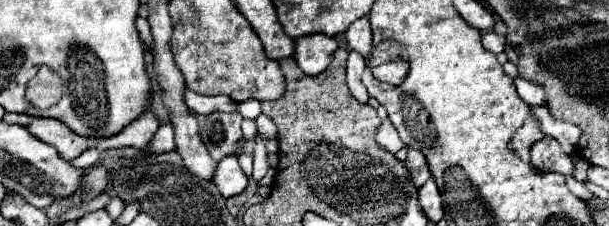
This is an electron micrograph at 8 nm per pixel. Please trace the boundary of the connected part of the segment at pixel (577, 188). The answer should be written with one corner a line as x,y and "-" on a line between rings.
565,175
565,183
567,183
567,187
571,189
573,195
577,195
577,197
581,197
581,199
591,199
591,197
593,197
593,193
589,193
589,191
583,187
583,183
579,183
575,177

